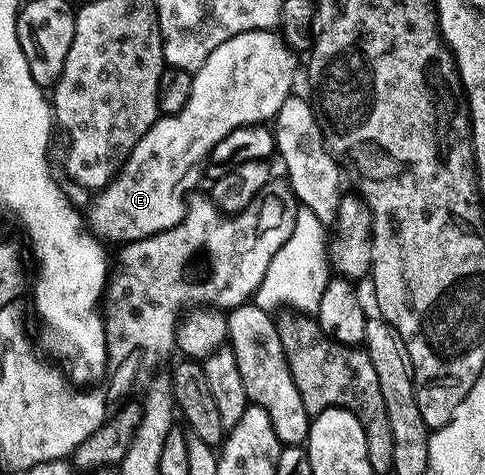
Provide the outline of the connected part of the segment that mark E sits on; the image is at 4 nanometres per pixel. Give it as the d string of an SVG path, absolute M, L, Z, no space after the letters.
M277 30L236 33L236 37L228 37L228 41L216 45L216 49L208 53L208 61L204 61L204 65L193 72L192 97L188 97L188 105L184 105L178 115L159 117L150 126L148 133L140 137L136 149L132 149L118 176L93 196L90 215L88 211L89 226L103 240L115 239L118 245L172 229L172 225L176 225L186 215L189 179L202 162L205 164L209 160L212 149L216 149L216 145L224 141L228 133L241 127L250 127L254 123L265 124L278 114L280 105L284 105L284 101L295 90L294 70L298 63L294 59L297 59L295 52L290 50Z

